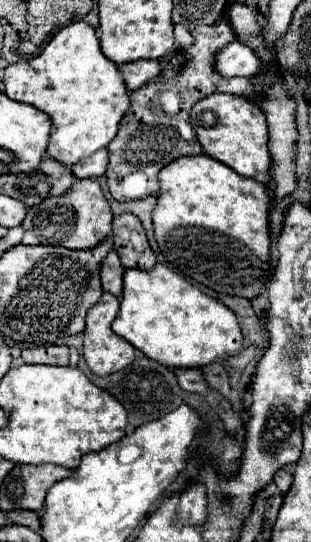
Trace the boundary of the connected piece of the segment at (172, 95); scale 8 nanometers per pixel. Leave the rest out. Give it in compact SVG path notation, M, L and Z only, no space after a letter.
M221 19L215 25L201 25L191 33L195 37L195 43L185 51L187 63L179 71L179 75L175 75L175 79L169 81L151 79L141 89L129 95L131 107L123 115L115 139L107 145L109 165L105 177L115 201L133 201L143 199L147 195L157 195L159 193L157 173L167 163L181 155L201 153L201 145L189 123L189 111L199 99L211 93L235 93L245 99L255 99L255 95L259 93L255 77L225 79L213 67L215 53L223 49L227 43L235 41L235 33L231 31L227 19Z

